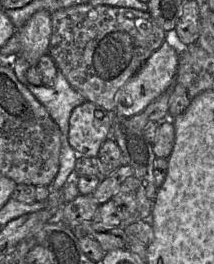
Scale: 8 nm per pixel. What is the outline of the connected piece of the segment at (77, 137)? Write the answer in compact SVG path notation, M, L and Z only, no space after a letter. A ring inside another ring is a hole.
M87 100L72 110L68 141L78 156L97 157L101 145L110 137L115 114ZM96 110L104 113L102 118L95 117Z

